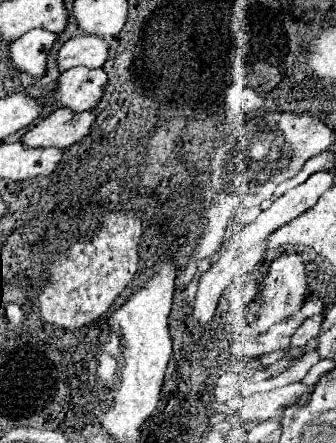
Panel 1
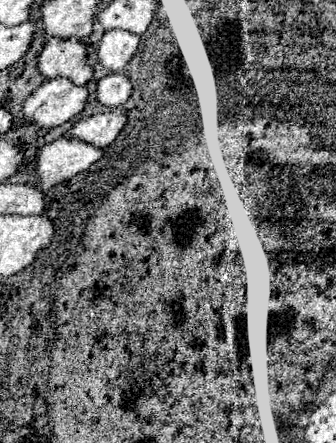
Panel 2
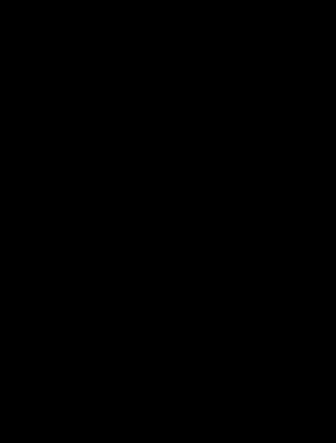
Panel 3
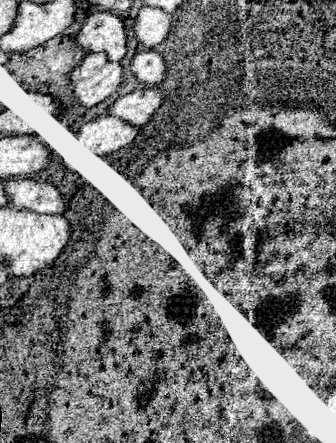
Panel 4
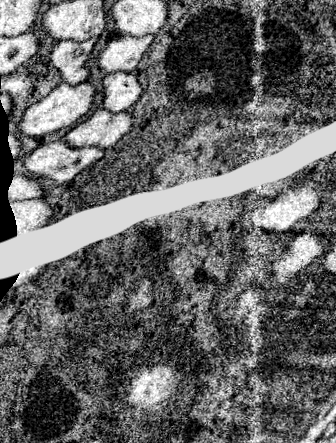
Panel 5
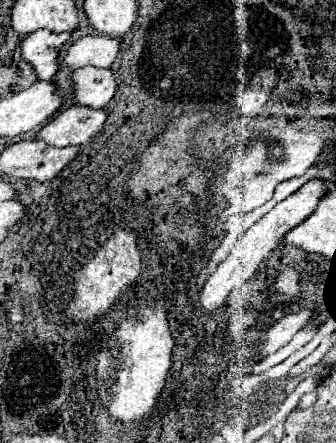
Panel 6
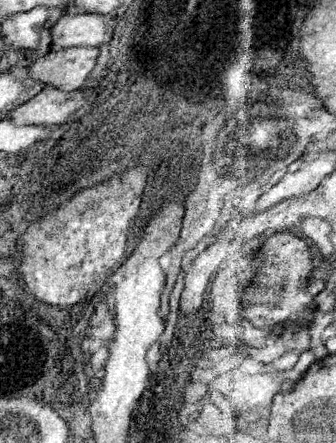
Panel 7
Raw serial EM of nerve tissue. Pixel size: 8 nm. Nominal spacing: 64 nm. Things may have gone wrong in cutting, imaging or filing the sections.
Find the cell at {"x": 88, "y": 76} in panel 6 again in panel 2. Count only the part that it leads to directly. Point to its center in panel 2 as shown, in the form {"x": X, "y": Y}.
{"x": 115, "y": 90}

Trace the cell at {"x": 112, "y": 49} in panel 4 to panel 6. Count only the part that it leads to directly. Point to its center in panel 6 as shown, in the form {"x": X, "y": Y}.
{"x": 42, "y": 48}

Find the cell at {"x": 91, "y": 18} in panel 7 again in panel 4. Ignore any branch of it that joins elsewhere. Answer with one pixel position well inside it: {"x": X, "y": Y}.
{"x": 152, "y": 26}

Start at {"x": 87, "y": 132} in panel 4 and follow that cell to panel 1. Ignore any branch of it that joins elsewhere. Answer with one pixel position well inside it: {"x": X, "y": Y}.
{"x": 11, "y": 161}

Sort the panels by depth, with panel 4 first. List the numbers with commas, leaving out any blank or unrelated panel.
4, 2, 5, 6, 1, 7

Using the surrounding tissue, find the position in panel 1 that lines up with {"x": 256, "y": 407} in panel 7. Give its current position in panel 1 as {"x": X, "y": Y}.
{"x": 266, "y": 422}

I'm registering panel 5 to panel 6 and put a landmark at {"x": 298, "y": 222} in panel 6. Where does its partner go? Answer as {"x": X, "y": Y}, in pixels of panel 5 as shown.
{"x": 316, "y": 251}

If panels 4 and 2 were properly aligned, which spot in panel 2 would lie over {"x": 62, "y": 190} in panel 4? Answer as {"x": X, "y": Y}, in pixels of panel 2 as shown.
{"x": 54, "y": 194}

